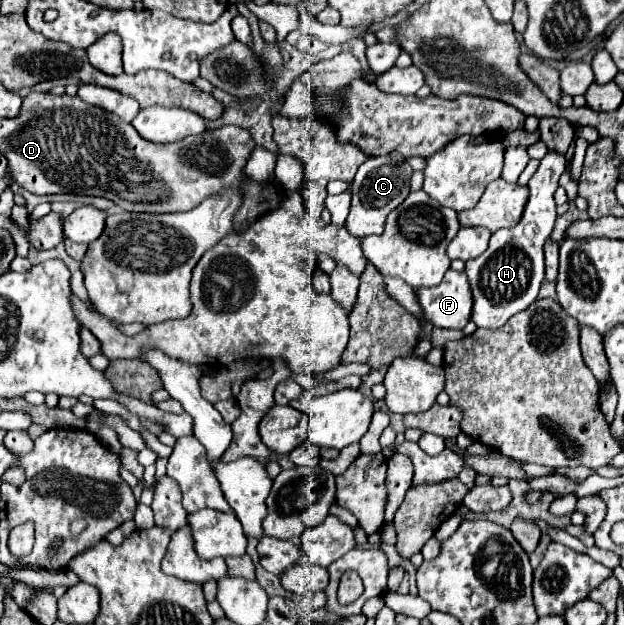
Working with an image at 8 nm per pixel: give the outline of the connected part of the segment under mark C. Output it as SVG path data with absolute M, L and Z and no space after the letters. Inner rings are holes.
M390 155L370 157L366 163L362 163L352 181L352 207L350 207L350 215L346 219L348 231L354 237L380 235L384 231L386 215L408 197L410 175L412 175L412 167L406 161L402 161L402 163L392 161Z

